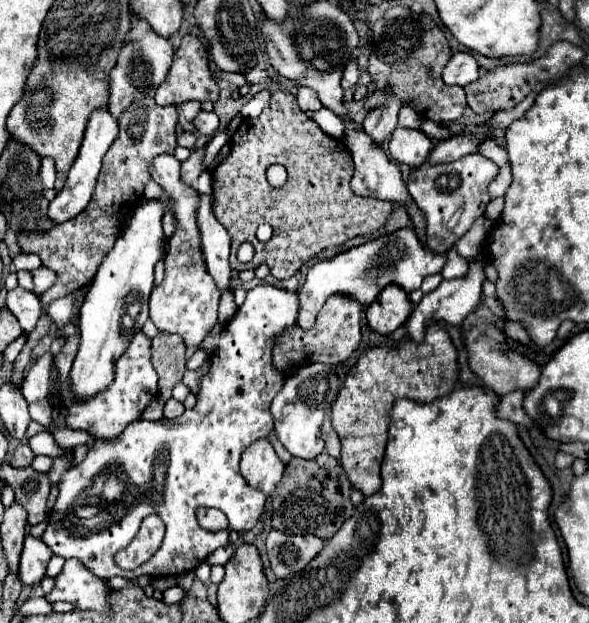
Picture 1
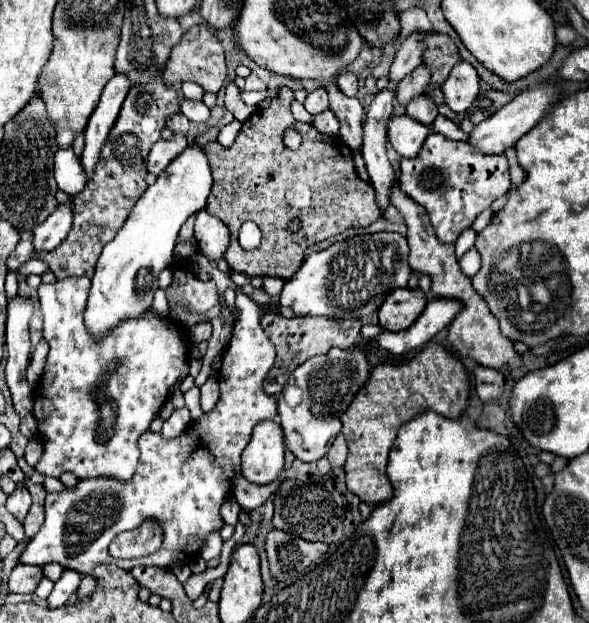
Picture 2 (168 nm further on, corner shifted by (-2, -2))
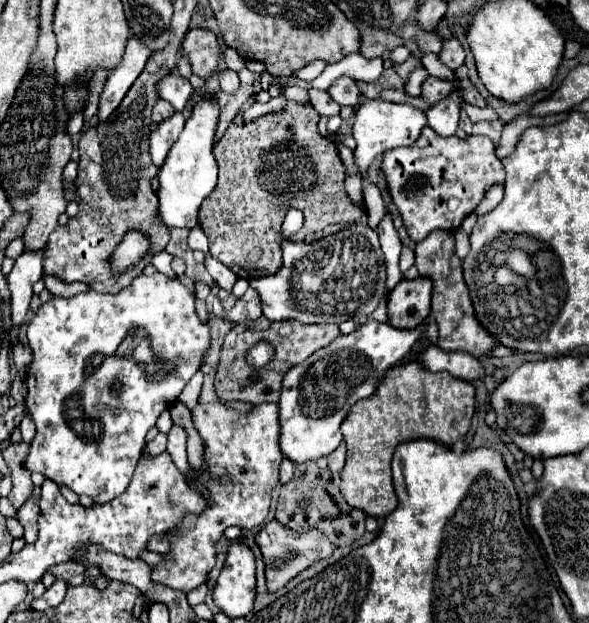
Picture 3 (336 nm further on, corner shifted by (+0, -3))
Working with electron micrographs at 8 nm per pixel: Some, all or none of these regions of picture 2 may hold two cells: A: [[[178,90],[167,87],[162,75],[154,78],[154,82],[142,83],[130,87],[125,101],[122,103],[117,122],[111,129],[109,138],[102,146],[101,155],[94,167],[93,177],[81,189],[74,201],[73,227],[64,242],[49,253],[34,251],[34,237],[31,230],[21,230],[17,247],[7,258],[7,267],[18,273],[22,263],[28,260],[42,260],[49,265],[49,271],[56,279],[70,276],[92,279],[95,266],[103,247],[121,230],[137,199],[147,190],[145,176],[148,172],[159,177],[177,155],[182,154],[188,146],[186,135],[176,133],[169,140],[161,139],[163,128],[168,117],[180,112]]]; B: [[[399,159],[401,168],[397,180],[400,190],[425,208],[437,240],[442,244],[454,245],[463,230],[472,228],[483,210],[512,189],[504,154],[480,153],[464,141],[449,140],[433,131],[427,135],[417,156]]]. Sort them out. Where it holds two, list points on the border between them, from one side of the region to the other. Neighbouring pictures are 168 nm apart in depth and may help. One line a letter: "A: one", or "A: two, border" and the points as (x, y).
A: two, border (160, 139), (148, 152), (145, 165), (148, 171)
B: one

